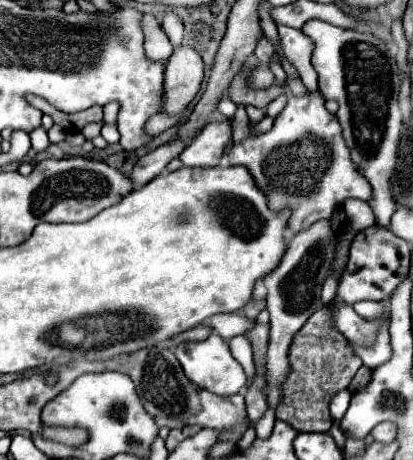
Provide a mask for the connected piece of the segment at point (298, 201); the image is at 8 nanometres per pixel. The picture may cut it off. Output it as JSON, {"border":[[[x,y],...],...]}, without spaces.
{"border":[[[307,91],[301,97],[291,95],[285,109],[275,117],[271,131],[255,137],[251,135],[241,139],[239,143],[233,143],[227,157],[231,165],[243,165],[253,173],[259,189],[269,197],[269,207],[273,211],[291,209],[289,229],[295,233],[309,227],[317,219],[331,217],[333,209],[343,205],[345,199],[355,197],[369,201],[371,195],[367,179],[363,179],[363,175],[357,171],[357,165],[349,157],[349,149],[345,147],[345,141],[341,137],[341,125],[337,123],[337,117],[329,115],[329,111],[325,109],[325,99],[321,93],[317,95],[317,91]]]}

